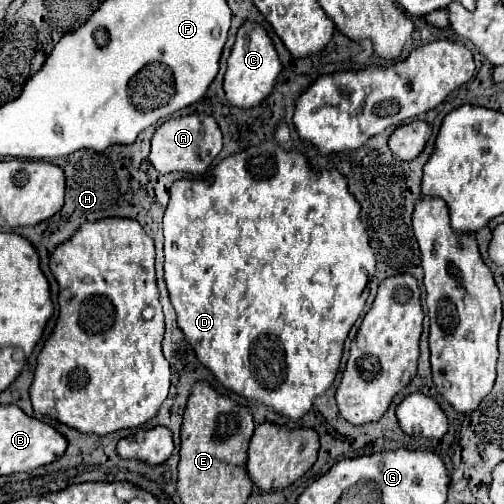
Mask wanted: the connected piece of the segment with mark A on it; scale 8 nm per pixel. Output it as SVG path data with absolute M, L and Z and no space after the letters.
M190 114L182 118L172 118L164 122L152 136L150 164L160 174L184 172L184 174L204 174L212 160L222 150L222 132L212 116L206 114Z

